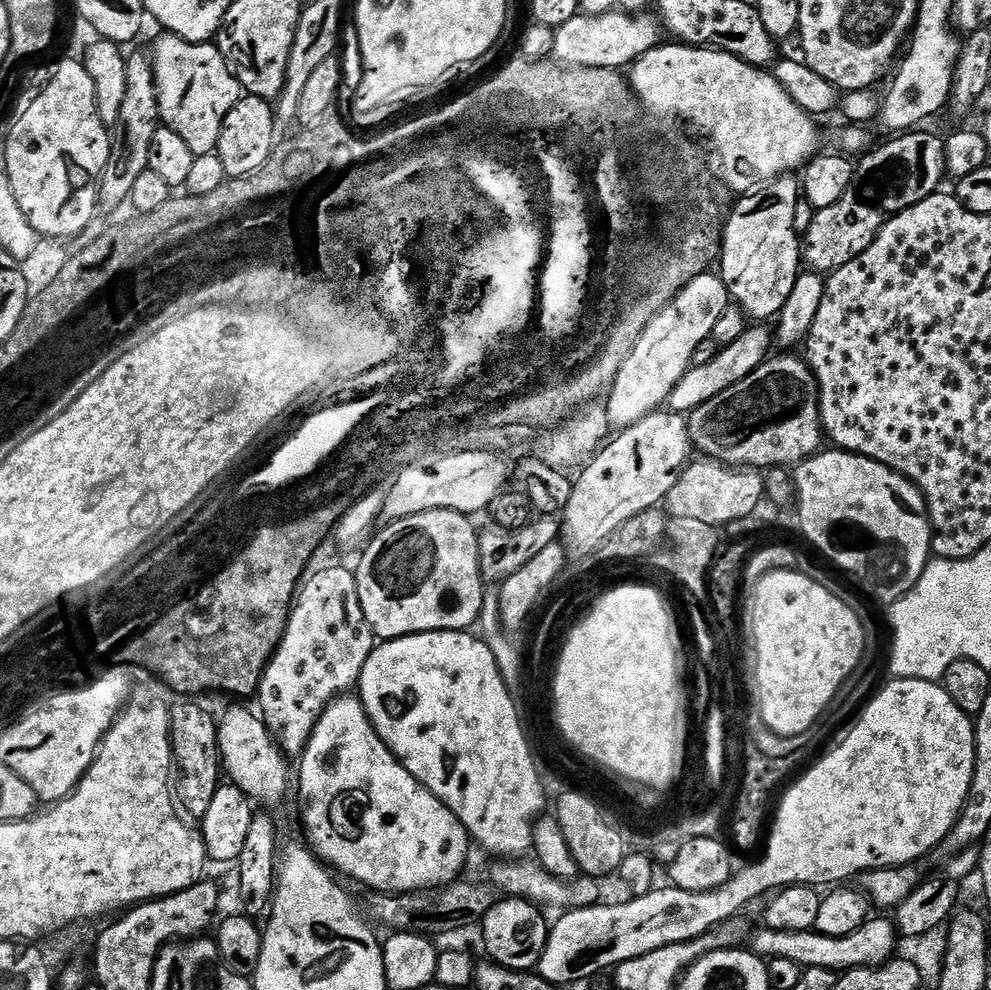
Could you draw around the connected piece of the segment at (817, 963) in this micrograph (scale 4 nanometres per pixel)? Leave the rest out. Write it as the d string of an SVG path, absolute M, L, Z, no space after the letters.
M870 918L854 934L845 936L827 936L818 931L779 932L773 928L761 927L760 932L753 931L750 936L750 948L765 961L774 958L790 958L805 968L829 968L837 974L843 974L850 968L878 968L893 959L898 941L898 929L891 919L876 920Z

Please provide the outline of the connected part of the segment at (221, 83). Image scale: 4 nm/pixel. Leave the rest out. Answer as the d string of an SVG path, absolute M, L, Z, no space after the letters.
M160 34L150 51L152 69L158 90L160 124L174 130L196 157L216 151L222 122L239 102L242 89L238 78L222 58L215 43L188 44L171 34Z

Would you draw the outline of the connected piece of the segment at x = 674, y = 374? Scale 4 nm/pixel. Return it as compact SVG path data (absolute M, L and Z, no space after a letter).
M696 274L685 283L657 311L640 331L636 345L614 382L613 390L606 397L609 422L616 430L623 430L642 422L651 412L663 409L678 382L692 367L694 350L712 335L718 318L730 306L728 287L716 274Z

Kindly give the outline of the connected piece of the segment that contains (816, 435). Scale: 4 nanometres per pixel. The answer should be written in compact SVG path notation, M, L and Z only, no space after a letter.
M796 354L780 355L784 356L773 355L760 364L758 370L754 370L754 374L730 386L730 390L722 390L718 398L702 402L698 410L687 413L692 446L701 457L718 460L721 464L733 468L771 470L801 464L808 457L821 451L820 440L825 439L825 434L820 426L820 388L816 384L816 376L801 357L799 360L798 357L792 356Z

